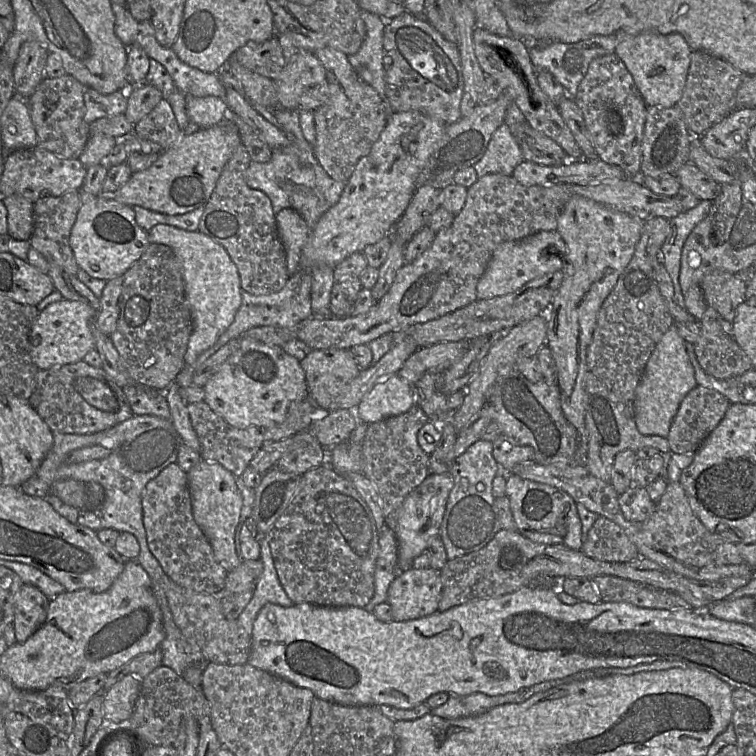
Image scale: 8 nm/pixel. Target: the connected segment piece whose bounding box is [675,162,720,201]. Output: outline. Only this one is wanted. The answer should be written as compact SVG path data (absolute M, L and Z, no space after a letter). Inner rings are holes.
M691 162L681 166L675 175L681 187L689 190L699 200L713 201L720 192L720 184Z

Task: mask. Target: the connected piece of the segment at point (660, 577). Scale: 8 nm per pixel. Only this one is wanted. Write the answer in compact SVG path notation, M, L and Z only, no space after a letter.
M501 529L493 539L478 551L448 560L441 570L443 584L438 611L470 601L500 597L521 587L534 587L539 578L615 576L631 580L657 590L677 594L691 594L697 599L716 602L748 584L754 576L728 577L718 581L701 581L680 576L665 567L643 557L629 563L605 562L592 559L581 551L563 545L547 545L531 541L518 531Z

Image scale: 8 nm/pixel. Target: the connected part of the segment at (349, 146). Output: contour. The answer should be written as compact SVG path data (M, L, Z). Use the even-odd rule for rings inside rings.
M325 47L316 50L314 55L325 68L330 99L313 111L316 130L313 152L331 178L347 182L358 161L370 153L385 128L385 109L376 90L359 77L343 52Z

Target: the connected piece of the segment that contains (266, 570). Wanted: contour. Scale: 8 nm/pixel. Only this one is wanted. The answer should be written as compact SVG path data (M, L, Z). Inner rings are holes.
M258 532L258 538L256 538L260 544L260 560L263 563L263 572L253 590L253 596L247 606L244 608L242 613L236 619L238 624L244 628L248 635L251 636L253 630L254 621L259 613L259 611L266 604L276 604L283 607L290 607L294 603L288 597L284 591L277 575L277 571L274 566L273 558L271 555L270 547L266 538L266 535L260 535Z

